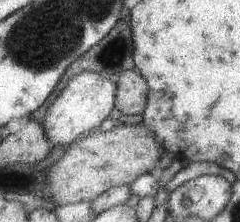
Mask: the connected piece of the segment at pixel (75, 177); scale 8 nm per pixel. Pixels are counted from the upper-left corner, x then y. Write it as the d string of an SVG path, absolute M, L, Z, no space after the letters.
M119 124L110 130L95 129L84 137L77 138L61 158L45 169L46 185L43 195L53 198L60 206L79 202L92 202L96 197L117 186L128 186L143 174L153 171L159 160L167 153L162 143L145 124Z

